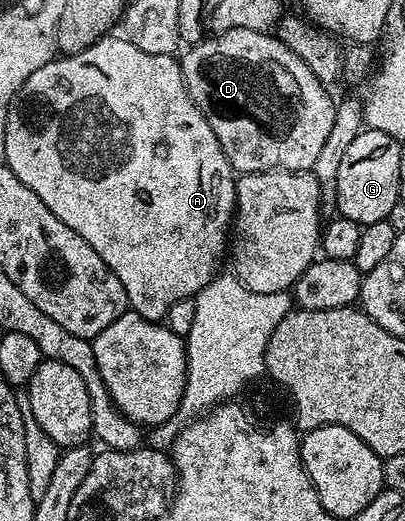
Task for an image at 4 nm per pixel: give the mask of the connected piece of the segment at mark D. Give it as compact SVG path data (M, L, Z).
M244 28L208 35L200 40L198 44L190 45L186 51L182 53L179 60L179 65L185 78L185 86L193 98L193 102L201 110L201 114L205 114L209 126L213 126L213 134L217 134L217 142L221 142L221 150L236 173L311 171L313 162L317 162L317 157L321 155L321 149L325 147L325 141L329 138L329 130L333 130L336 101L331 100L330 94L327 93L330 92L328 85L318 80L307 69L306 62L300 56L293 54L293 50L289 50L289 46L282 44L278 35L272 34L270 31L258 32L257 30L245 30Z

